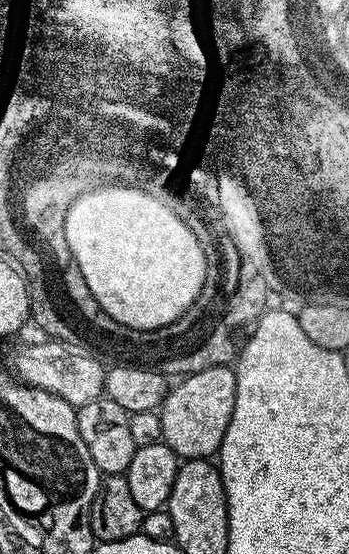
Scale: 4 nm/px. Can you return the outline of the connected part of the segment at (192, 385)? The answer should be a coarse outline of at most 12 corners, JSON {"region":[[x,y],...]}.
{"region":[[220,364],[166,391],[162,441],[199,460],[220,453],[236,371]]}

